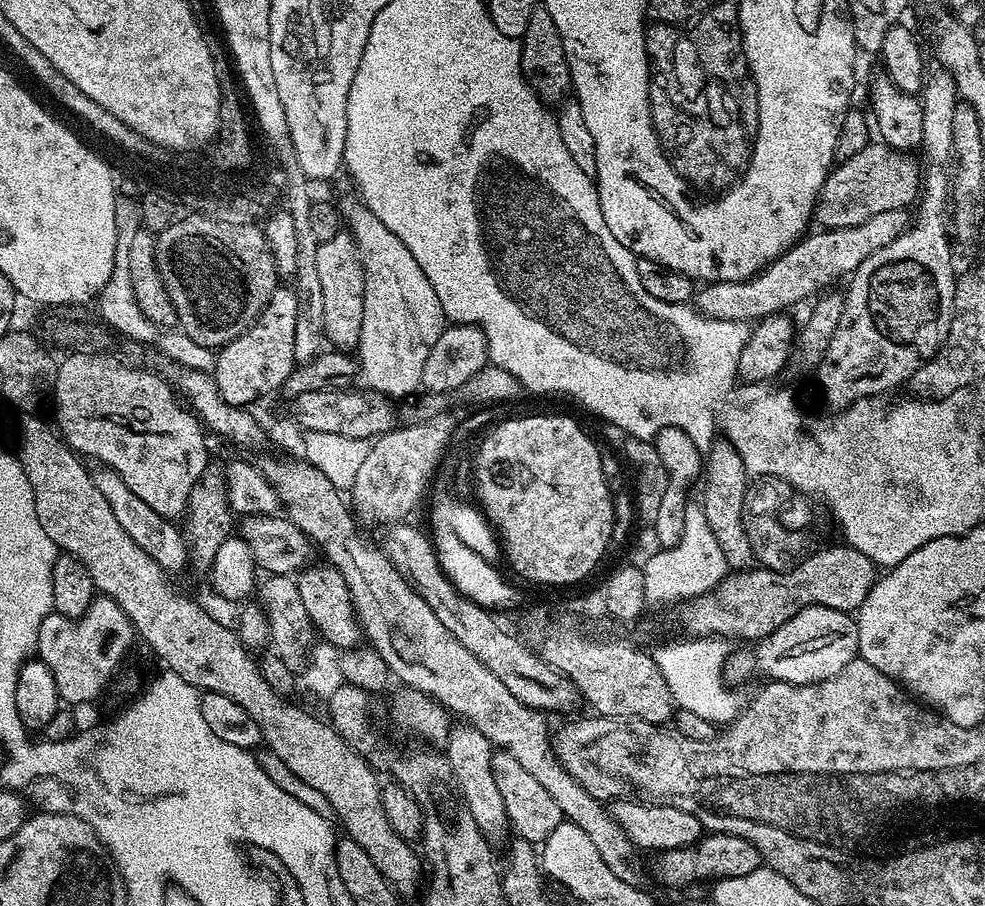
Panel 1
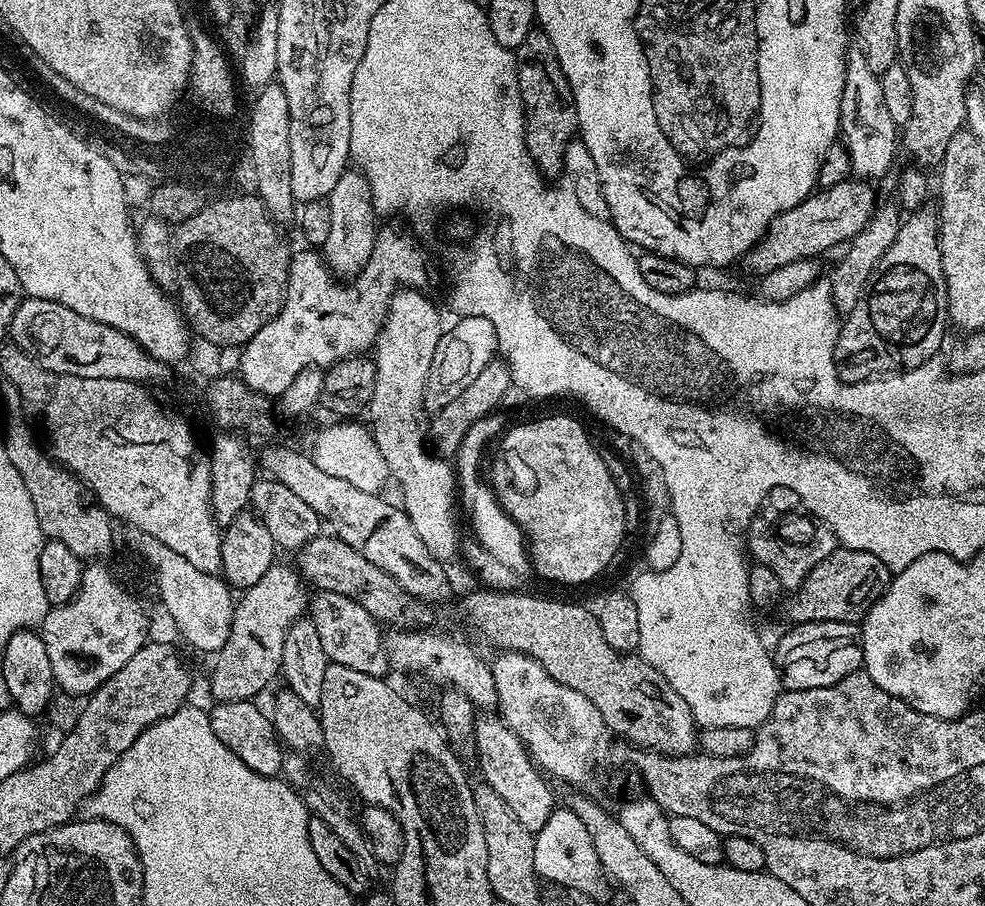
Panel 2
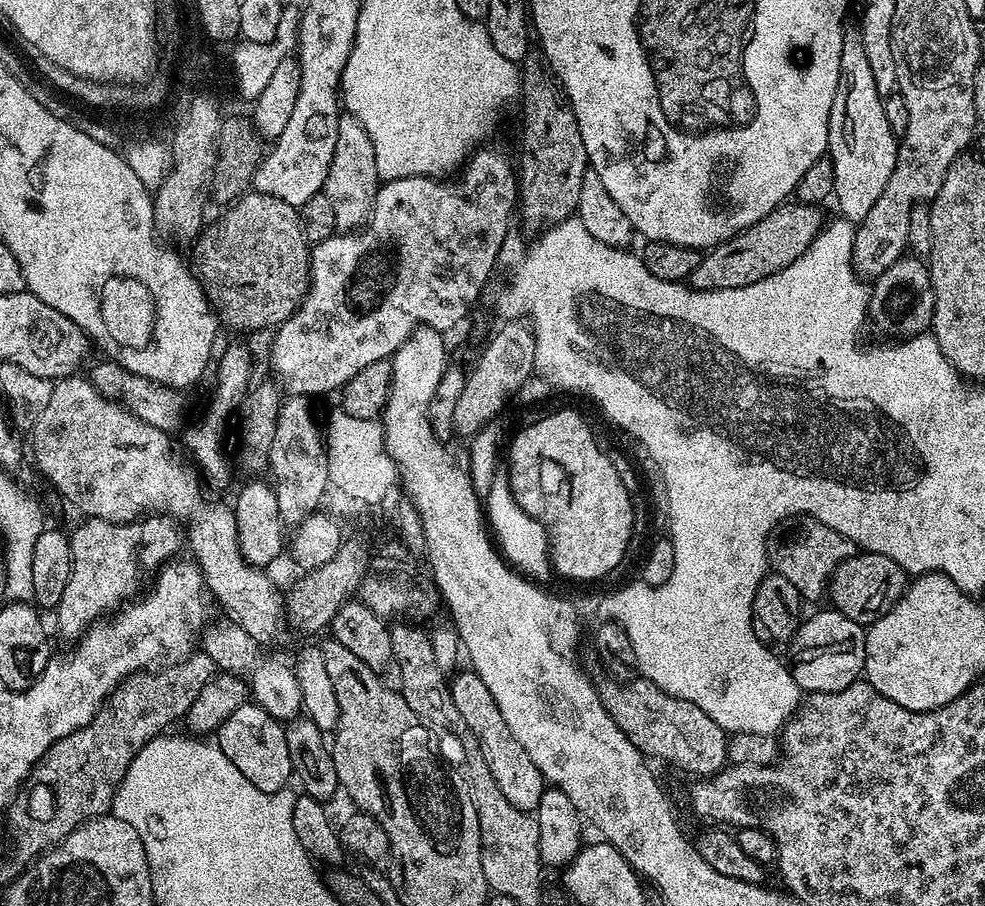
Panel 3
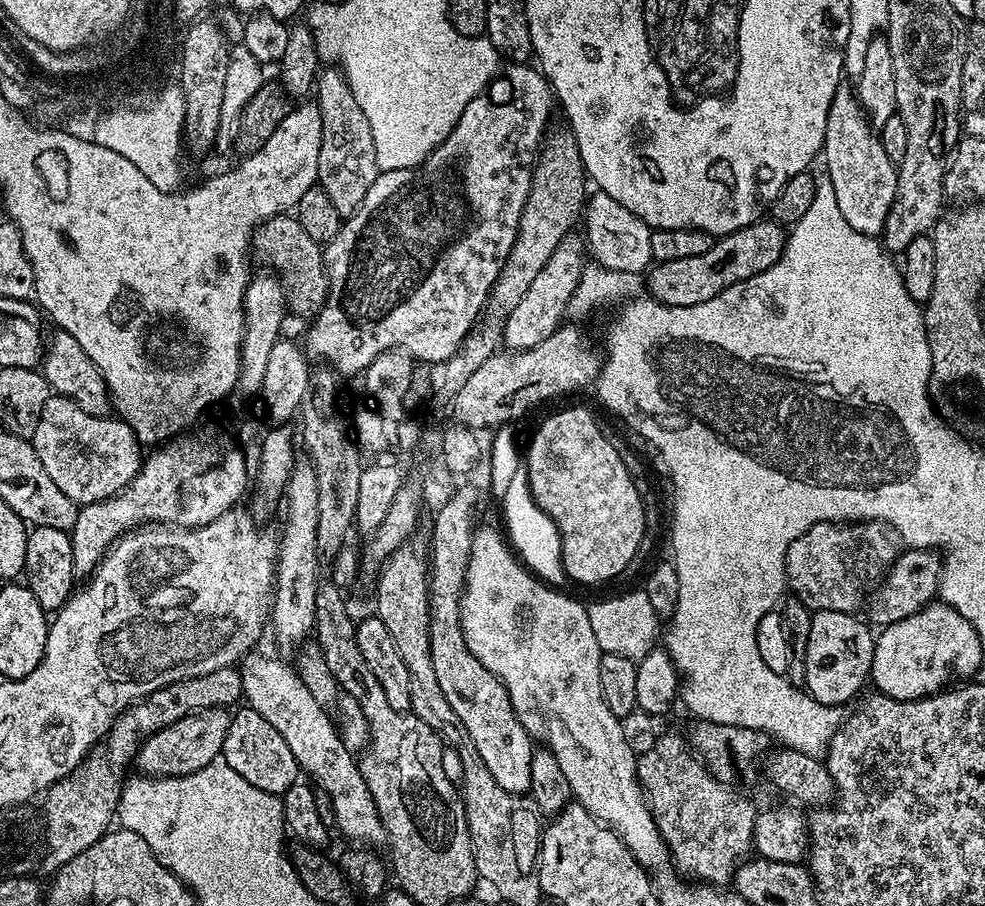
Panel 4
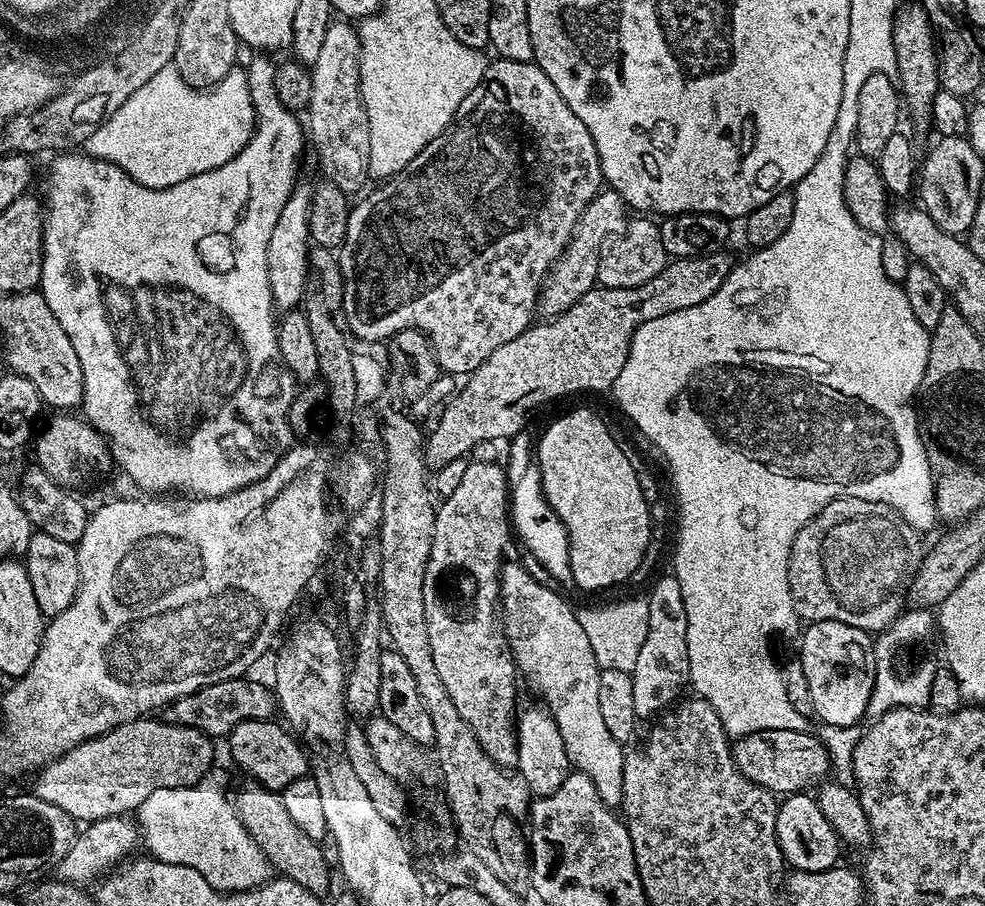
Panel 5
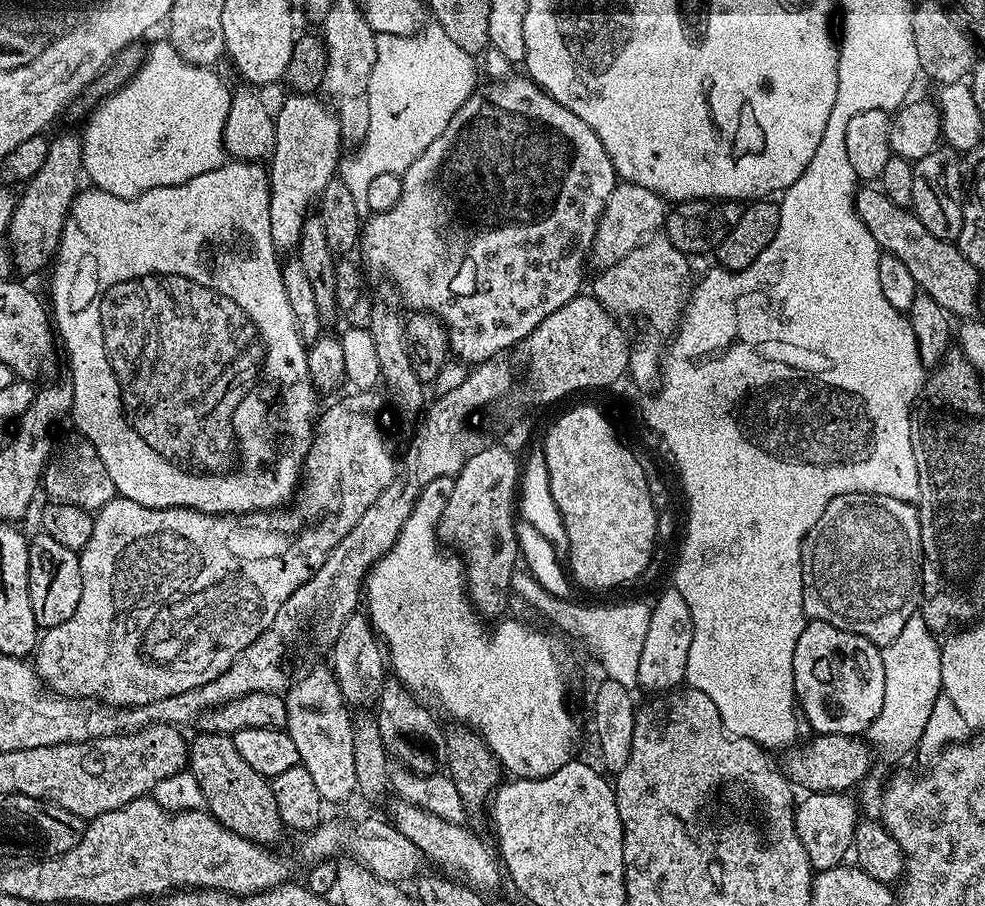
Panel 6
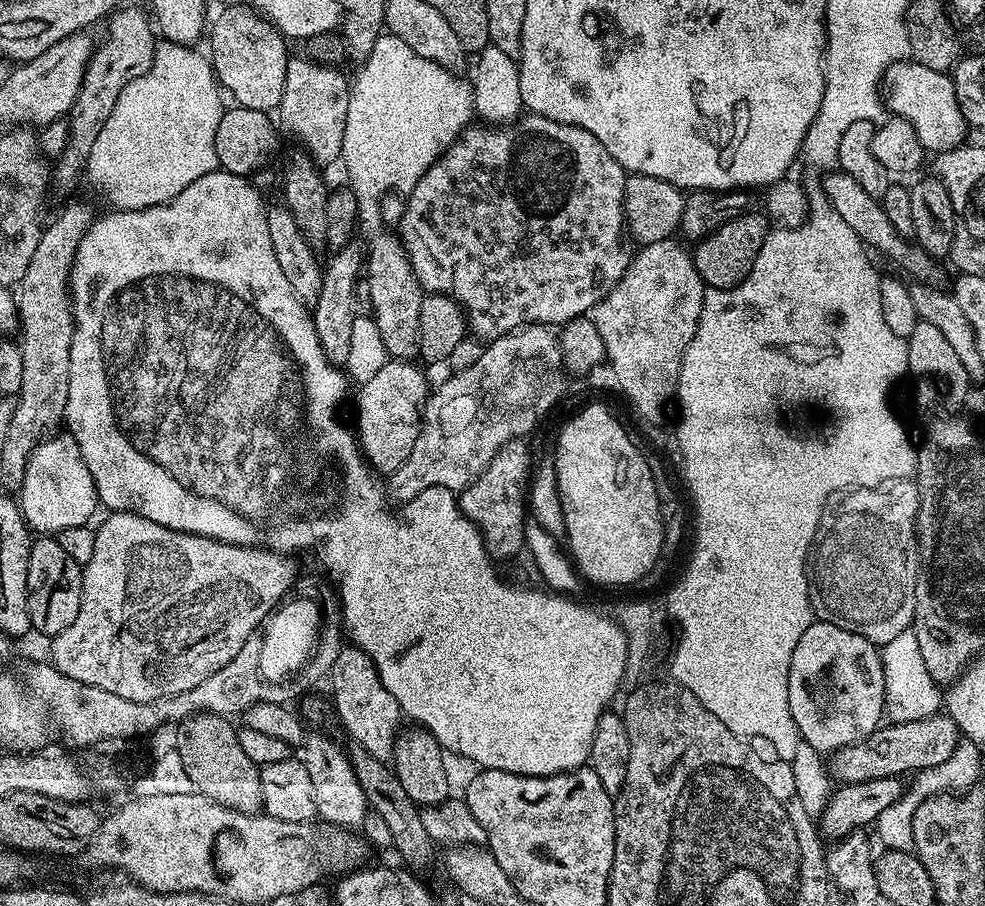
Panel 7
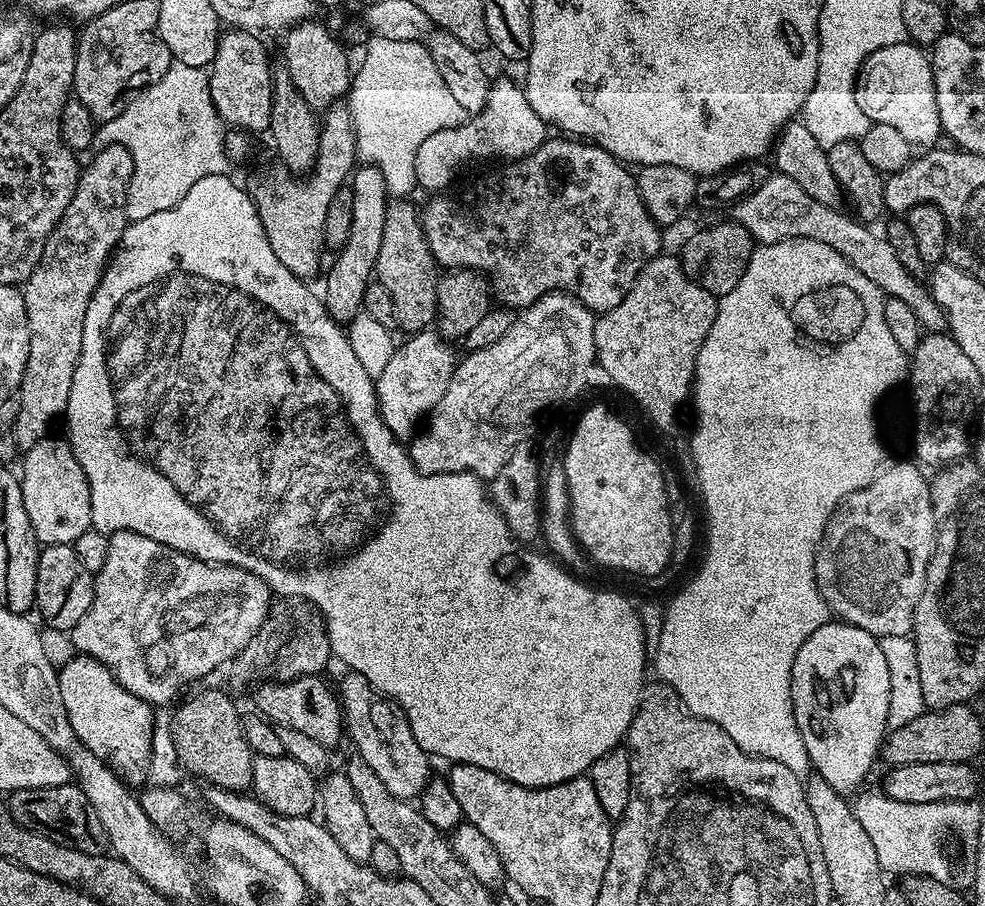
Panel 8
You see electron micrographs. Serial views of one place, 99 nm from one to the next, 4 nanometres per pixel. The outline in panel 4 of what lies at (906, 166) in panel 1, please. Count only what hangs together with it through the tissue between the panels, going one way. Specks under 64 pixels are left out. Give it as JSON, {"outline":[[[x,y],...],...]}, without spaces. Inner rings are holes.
{"outline":[[[762,218],[742,230],[719,237],[704,254],[653,265],[648,278],[649,295],[670,306],[694,306],[708,302],[730,286],[768,270],[780,260],[786,240],[783,225],[770,218]]]}

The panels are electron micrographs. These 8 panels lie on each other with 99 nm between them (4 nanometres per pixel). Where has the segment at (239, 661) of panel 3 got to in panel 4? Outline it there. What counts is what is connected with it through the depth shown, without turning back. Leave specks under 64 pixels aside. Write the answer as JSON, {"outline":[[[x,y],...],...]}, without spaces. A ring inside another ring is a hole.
{"outline":[[[256,655],[245,656],[238,665],[244,687],[243,699],[246,701],[247,707],[262,714],[262,718],[266,718],[266,722],[270,722],[270,726],[274,726],[274,730],[278,730],[278,734],[282,734],[282,738],[286,738],[286,746],[290,746],[290,754],[294,754],[301,769],[307,775],[309,772],[313,776],[311,779],[314,781],[315,787],[329,796],[330,802],[333,803],[333,812],[336,815],[335,827],[340,828],[341,834],[349,836],[352,842],[363,842],[368,846],[376,846],[372,844],[383,845],[386,837],[380,815],[374,806],[374,798],[362,778],[357,757],[350,750],[346,750],[337,725],[332,725],[331,718],[324,713],[327,712],[325,705],[314,702],[314,694],[310,694],[310,690],[306,690],[299,675],[291,667],[288,669],[282,661],[275,660],[272,656]]]}

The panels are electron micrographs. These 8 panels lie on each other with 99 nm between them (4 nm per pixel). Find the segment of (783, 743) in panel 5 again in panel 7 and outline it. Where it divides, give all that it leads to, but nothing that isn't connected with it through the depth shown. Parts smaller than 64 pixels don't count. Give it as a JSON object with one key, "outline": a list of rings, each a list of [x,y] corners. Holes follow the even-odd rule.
{"outline":[[[946,714],[902,724],[888,722],[870,733],[866,739],[831,753],[830,775],[833,781],[841,785],[870,782],[874,778],[891,776],[904,778],[941,765],[954,754],[961,739],[960,727]]]}

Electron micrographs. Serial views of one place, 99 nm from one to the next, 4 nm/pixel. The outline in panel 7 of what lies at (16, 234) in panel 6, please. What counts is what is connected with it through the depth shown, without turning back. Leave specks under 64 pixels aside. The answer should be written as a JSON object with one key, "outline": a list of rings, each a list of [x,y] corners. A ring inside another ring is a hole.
{"outline":[[[127,6],[117,11],[107,21],[109,24],[104,32],[104,41],[101,44],[99,41],[93,47],[92,57],[86,66],[86,74],[82,78],[82,86],[78,90],[78,98],[66,117],[68,122],[66,150],[62,150],[62,154],[54,160],[54,184],[64,192],[70,191],[79,182],[80,176],[82,180],[90,146],[94,146],[102,126],[106,126],[106,118],[110,118],[110,110],[114,110],[114,102],[118,102],[118,94],[122,94],[124,87],[134,78],[150,70],[154,62],[158,36],[149,13],[144,12]]]}

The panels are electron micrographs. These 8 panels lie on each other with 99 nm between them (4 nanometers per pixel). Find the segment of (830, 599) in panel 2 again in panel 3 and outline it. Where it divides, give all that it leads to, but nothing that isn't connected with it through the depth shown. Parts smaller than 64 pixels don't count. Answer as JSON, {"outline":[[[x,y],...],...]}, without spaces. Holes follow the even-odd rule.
{"outline":[[[860,550],[847,556],[834,570],[830,581],[831,607],[846,618],[867,626],[882,618],[882,614],[889,612],[904,597],[904,590],[909,583],[909,573],[904,572],[894,558]]]}

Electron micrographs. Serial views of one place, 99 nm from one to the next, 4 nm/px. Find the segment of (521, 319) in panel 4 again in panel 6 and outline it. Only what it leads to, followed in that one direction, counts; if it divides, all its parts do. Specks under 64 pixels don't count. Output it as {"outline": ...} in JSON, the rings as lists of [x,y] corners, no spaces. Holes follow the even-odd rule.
{"outline":[[[619,181],[607,199],[606,208],[603,210],[598,230],[595,232],[595,240],[592,243],[592,252],[589,256],[589,265],[595,267],[595,271],[601,272],[620,262],[626,254],[642,244],[651,235],[655,235],[662,227],[668,213],[668,204],[664,197],[654,194],[646,187]]]}

